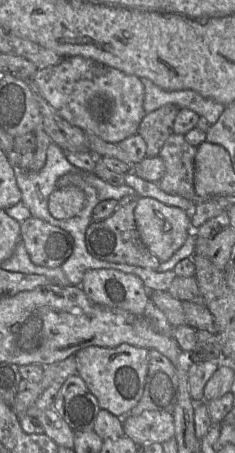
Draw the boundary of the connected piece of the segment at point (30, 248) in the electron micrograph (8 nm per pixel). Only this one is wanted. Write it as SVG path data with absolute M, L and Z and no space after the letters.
M30 217L20 223L20 242L38 266L60 267L72 254L74 239L67 231Z

